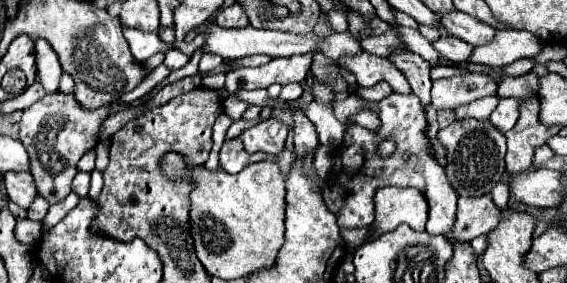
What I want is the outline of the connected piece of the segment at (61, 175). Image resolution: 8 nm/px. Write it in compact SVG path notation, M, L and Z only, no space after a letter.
M49 93L41 101L33 103L29 109L23 111L19 141L25 145L29 155L29 173L35 179L37 193L55 205L63 201L71 193L71 181L77 175L77 161L97 145L99 127L109 117L109 105L85 111L81 109L71 93Z

